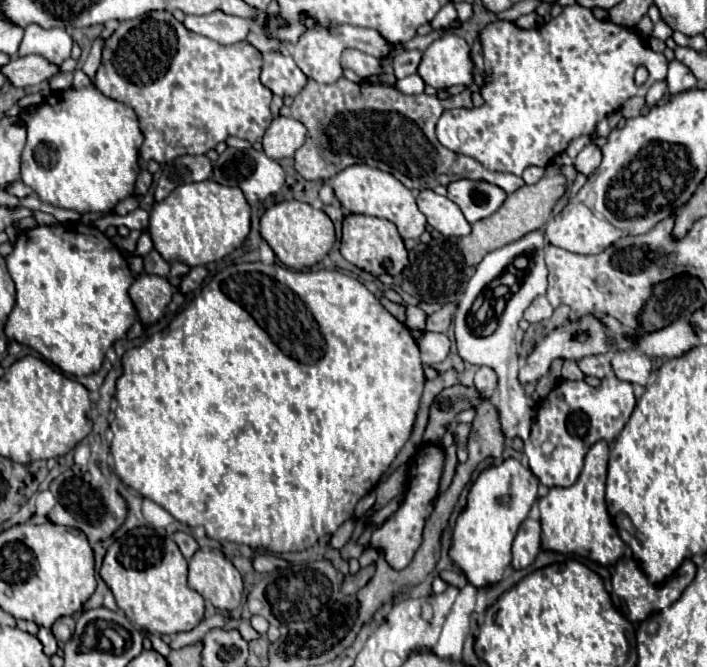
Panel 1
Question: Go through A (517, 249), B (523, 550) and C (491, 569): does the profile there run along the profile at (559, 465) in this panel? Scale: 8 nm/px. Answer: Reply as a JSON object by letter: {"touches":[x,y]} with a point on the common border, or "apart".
{"A":{"touches":[533,422]},"B":"apart","C":{"touches":[534,474]}}

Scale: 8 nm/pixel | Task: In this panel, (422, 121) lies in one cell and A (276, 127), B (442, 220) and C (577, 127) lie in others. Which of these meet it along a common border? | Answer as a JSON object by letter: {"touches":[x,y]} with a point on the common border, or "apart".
{"A":{"touches":[306,131]},"B":{"touches":[425,190]},"C":{"touches":[475,159]}}

